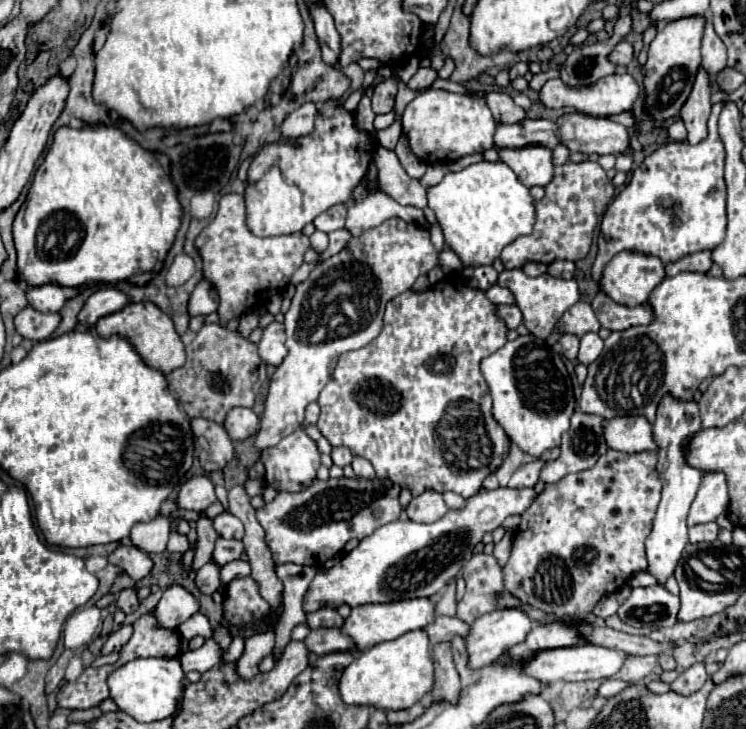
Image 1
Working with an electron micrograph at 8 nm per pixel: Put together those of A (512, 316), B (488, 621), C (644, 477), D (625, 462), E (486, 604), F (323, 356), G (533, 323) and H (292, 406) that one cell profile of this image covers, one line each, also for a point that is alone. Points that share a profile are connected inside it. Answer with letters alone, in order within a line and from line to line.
A
B
C D
E
F H
G

